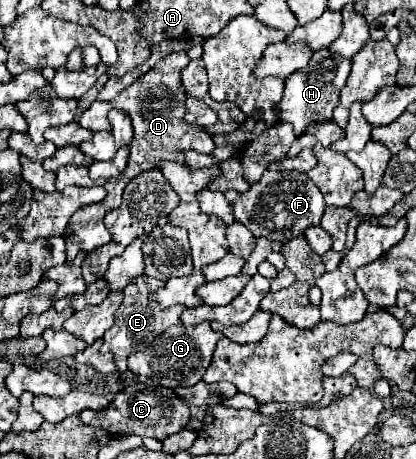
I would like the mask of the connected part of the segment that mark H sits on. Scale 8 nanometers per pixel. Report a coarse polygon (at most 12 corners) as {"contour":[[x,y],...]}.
{"contour":[[316,50],[274,108],[296,136],[332,122],[348,58]]}

